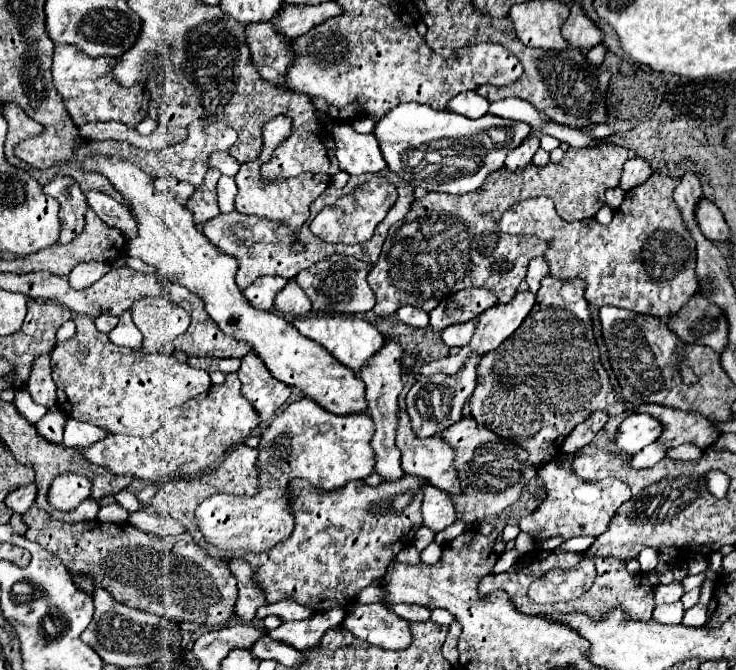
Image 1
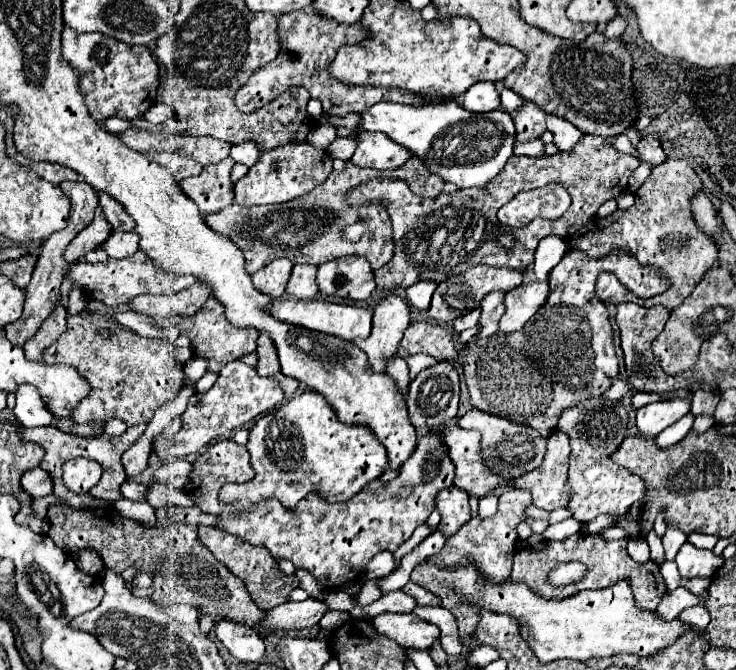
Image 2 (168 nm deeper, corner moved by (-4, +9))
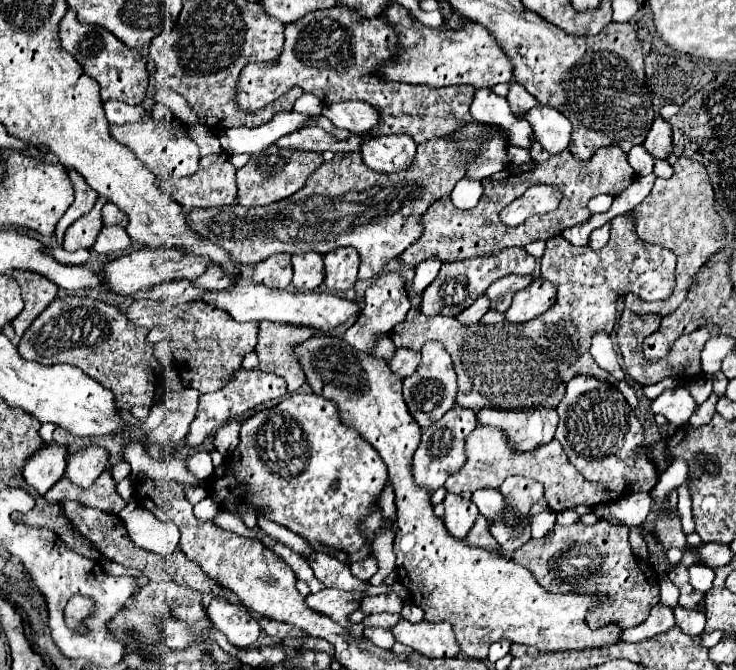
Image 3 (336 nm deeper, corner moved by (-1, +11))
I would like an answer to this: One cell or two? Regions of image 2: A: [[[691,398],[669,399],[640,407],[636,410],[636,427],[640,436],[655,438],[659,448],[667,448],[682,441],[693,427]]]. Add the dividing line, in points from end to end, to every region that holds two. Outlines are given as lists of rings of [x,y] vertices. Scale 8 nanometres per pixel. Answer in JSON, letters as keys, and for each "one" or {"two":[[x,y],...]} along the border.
{"A":{"two":[[689,413],[684,414],[664,428],[655,438]]}}

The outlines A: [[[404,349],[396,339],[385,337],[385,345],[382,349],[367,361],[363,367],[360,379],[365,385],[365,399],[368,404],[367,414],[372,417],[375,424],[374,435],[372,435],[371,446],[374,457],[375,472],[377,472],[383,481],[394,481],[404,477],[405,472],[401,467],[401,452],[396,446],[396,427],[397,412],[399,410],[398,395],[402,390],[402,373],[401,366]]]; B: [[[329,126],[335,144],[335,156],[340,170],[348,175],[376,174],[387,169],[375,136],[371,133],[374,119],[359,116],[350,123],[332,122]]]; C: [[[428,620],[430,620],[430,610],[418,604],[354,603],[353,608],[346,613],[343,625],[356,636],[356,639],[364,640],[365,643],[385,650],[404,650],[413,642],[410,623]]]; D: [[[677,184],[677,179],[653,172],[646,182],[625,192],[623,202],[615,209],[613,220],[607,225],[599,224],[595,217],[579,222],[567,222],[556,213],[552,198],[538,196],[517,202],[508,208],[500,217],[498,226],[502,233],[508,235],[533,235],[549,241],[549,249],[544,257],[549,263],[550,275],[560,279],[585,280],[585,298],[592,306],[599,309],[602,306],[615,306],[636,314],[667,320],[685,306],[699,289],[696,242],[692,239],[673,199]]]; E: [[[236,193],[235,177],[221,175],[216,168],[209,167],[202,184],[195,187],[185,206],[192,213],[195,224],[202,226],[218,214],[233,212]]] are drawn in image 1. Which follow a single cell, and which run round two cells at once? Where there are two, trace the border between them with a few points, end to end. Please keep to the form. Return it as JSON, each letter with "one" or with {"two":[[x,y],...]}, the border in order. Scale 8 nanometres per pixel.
{"A":"one","B":{"two":[[349,123],[356,131],[371,133]]},"C":{"two":[[388,605],[392,611],[409,623]]},"D":"one","E":{"two":[[221,175],[216,184],[216,200],[221,212]]}}

